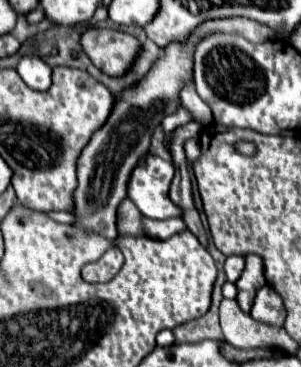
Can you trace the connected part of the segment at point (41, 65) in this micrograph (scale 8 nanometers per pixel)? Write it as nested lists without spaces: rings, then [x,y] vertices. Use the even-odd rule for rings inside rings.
[[[26,55],[20,59],[20,63],[16,65],[16,71],[18,75],[24,79],[24,83],[30,87],[30,89],[36,89],[36,91],[46,91],[50,87],[50,75],[52,75],[52,69],[36,55]]]

